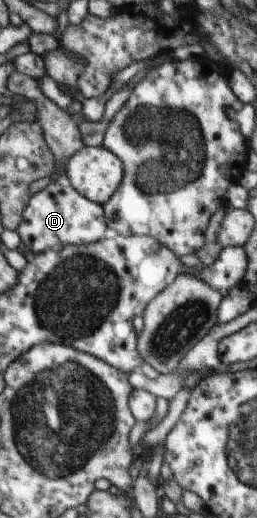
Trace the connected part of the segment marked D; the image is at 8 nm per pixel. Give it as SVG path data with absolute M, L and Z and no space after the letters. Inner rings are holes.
M60 178L43 190L33 194L24 208L17 232L22 246L30 247L27 253L40 256L54 247L88 246L99 241L106 232L106 216L102 205L96 204L76 192L68 180Z

